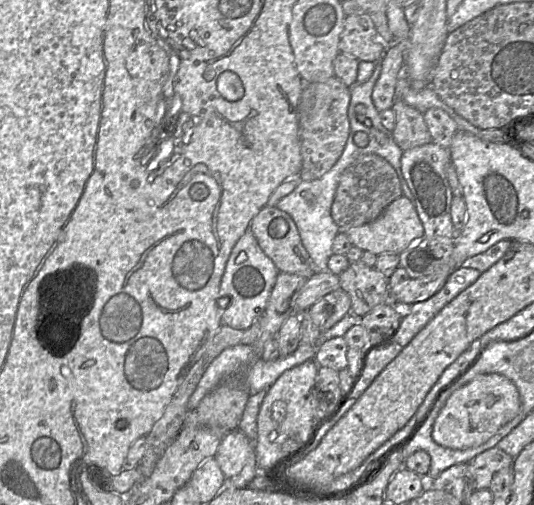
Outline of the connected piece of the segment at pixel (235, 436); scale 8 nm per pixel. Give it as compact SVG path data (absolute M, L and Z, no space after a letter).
M236 429L225 434L215 459L225 478L230 479L242 471L254 452L254 442Z

